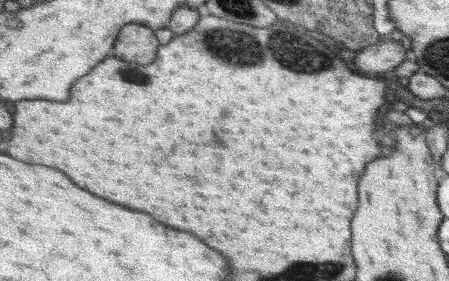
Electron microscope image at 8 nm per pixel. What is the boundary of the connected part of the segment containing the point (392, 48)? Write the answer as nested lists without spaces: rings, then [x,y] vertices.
[[[380,41],[358,51],[355,57],[356,68],[364,73],[394,70],[400,63],[411,58],[406,55],[406,51],[401,41]]]

